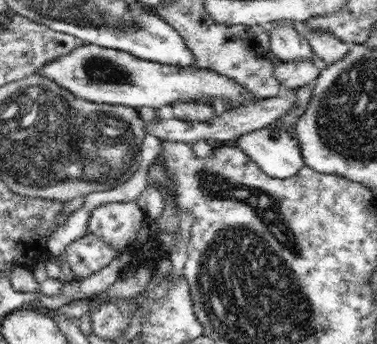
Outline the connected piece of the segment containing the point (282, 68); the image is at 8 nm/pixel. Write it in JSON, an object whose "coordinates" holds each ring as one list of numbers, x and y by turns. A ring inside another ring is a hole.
{"coordinates":[[310,59,277,62,275,74,277,80,286,89,298,89,316,83,320,76,320,70,316,68,314,61]]}

